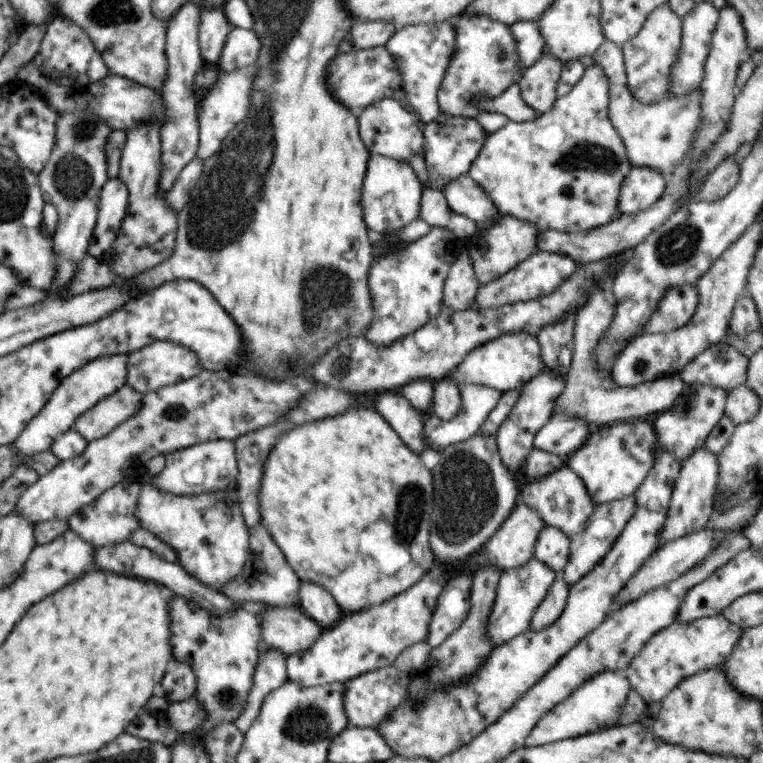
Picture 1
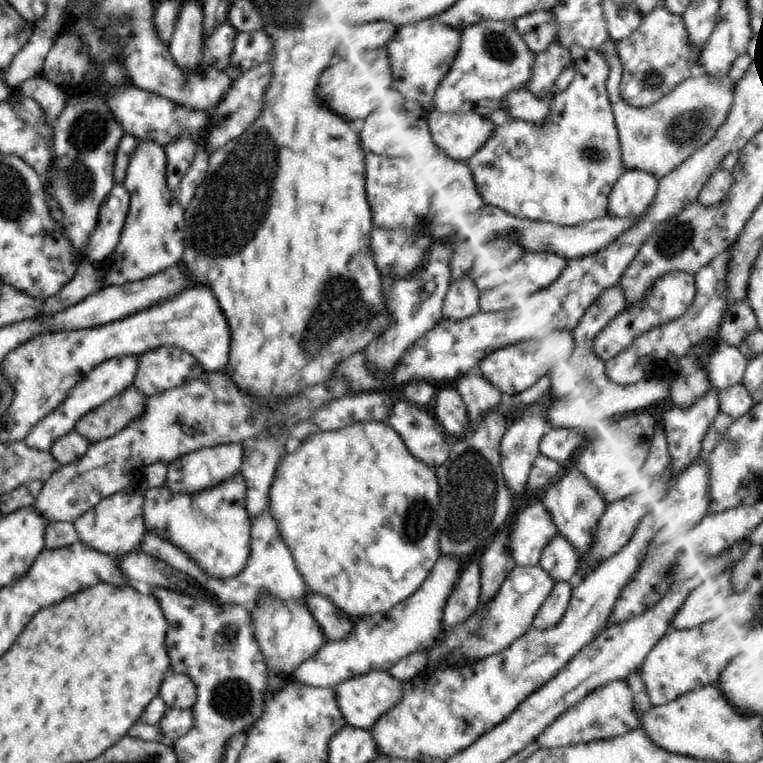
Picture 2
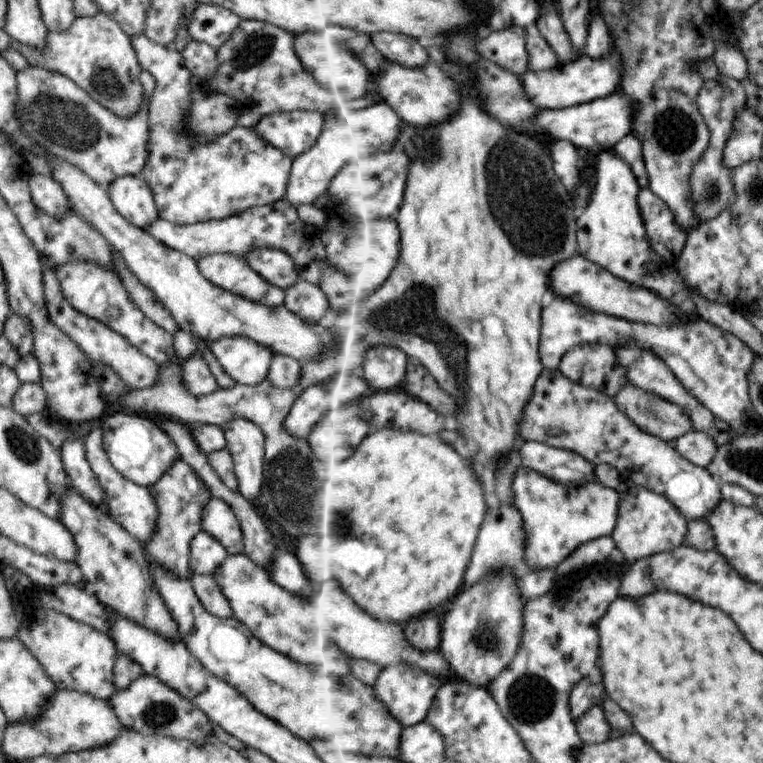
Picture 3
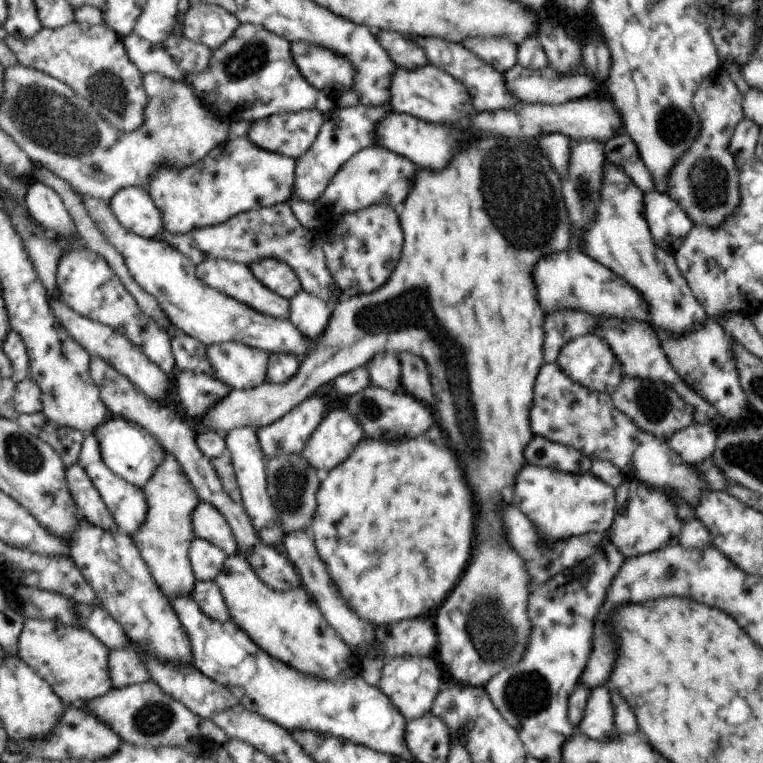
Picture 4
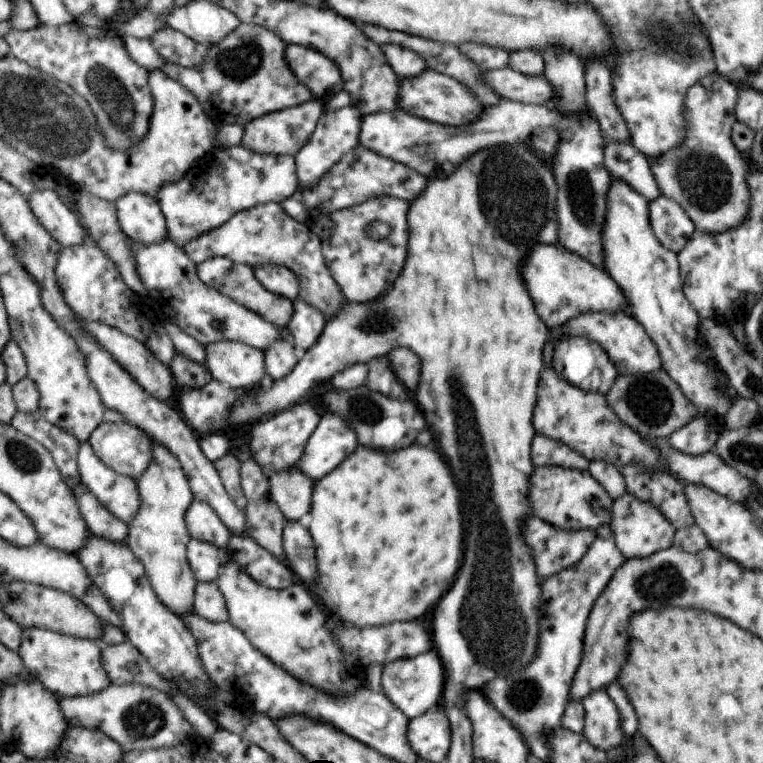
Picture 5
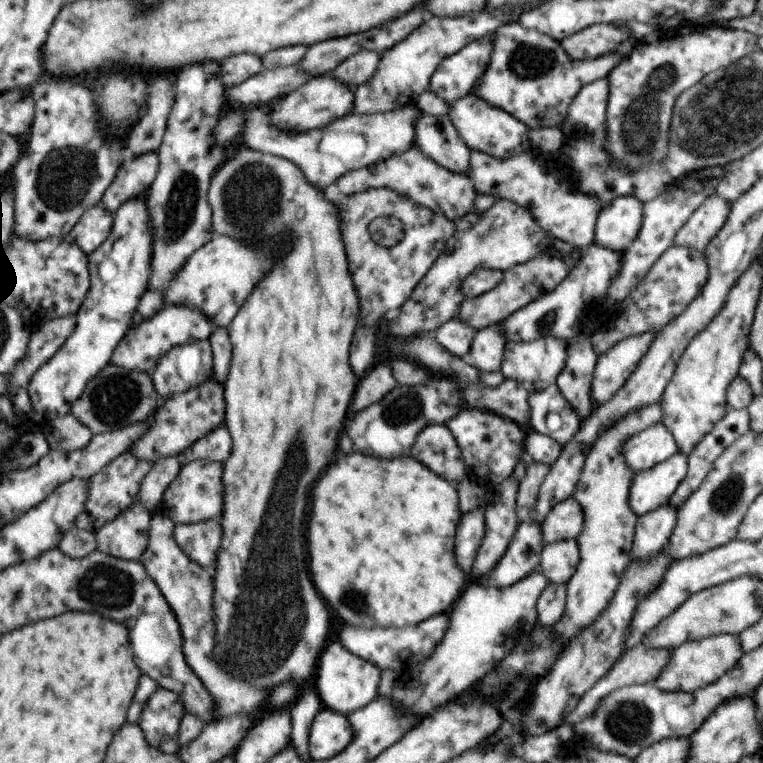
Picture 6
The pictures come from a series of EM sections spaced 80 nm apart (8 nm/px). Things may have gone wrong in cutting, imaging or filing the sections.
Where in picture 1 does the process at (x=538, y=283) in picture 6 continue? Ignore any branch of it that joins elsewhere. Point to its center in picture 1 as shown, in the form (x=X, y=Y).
(x=543, y=272)

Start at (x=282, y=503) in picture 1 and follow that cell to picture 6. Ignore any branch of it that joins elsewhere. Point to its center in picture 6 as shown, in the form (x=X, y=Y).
(x=381, y=545)

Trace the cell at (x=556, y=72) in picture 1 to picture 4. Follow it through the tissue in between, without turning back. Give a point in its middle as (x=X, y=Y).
(x=192, y=58)

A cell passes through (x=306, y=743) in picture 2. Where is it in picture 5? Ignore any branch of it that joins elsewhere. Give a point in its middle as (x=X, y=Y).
(x=494, y=740)

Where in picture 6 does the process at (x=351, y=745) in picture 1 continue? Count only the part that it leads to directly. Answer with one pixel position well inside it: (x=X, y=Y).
(x=331, y=734)

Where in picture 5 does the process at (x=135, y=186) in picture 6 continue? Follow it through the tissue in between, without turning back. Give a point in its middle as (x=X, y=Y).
(x=622, y=163)

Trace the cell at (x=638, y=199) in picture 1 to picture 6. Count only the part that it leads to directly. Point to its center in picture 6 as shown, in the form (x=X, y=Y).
(x=618, y=225)

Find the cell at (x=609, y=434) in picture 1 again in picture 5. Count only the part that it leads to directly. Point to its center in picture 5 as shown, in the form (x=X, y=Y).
(x=119, y=446)

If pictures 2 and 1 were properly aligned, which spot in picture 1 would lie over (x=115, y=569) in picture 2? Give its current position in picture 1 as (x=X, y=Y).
(x=112, y=565)

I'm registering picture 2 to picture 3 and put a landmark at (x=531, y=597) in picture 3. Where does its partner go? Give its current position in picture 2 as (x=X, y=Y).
(x=234, y=597)

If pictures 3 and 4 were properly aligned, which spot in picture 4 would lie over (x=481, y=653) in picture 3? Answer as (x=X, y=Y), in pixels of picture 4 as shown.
(x=481, y=649)

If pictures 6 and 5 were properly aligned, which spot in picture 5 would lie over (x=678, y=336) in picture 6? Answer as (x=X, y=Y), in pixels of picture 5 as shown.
(x=84, y=336)

